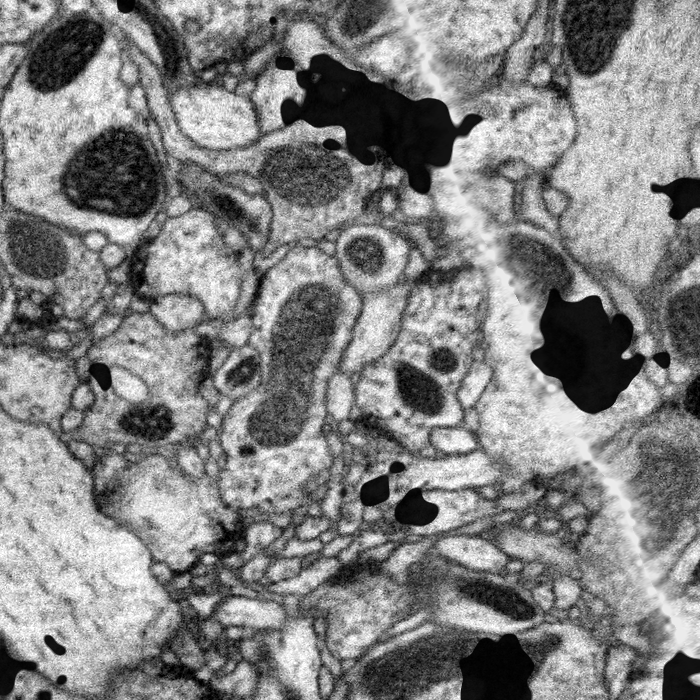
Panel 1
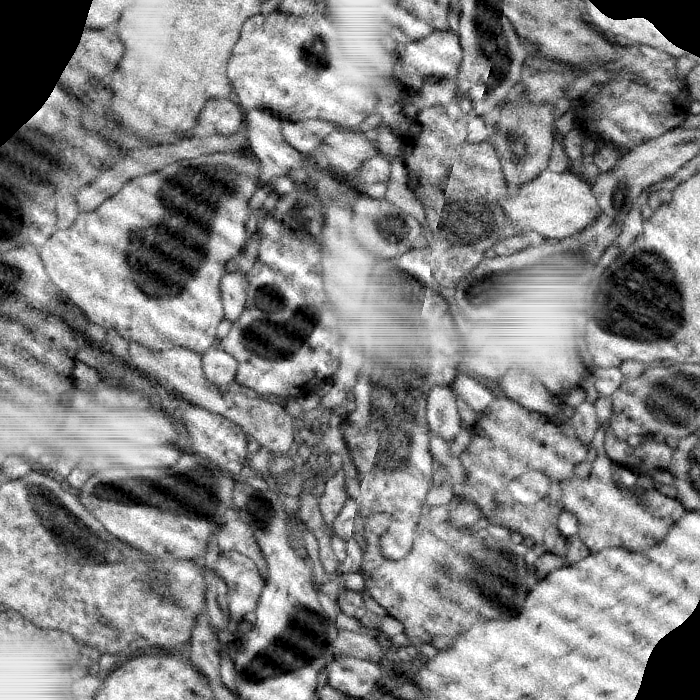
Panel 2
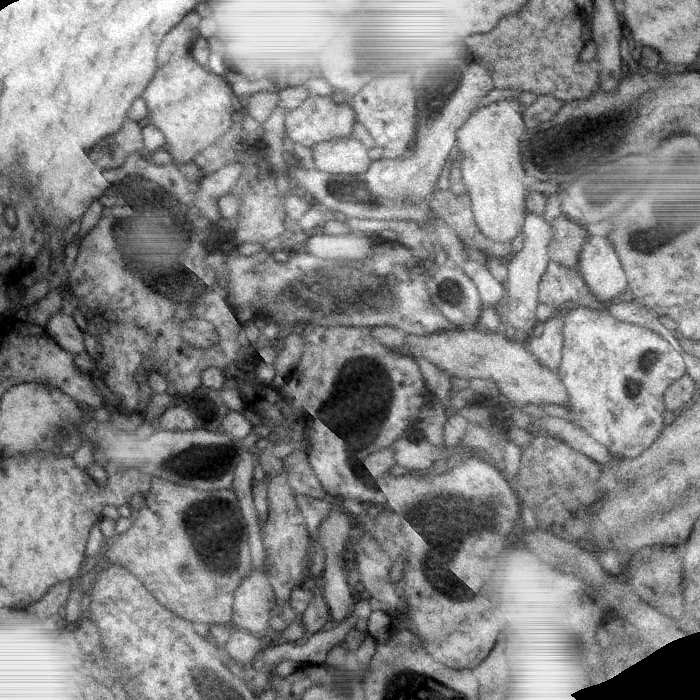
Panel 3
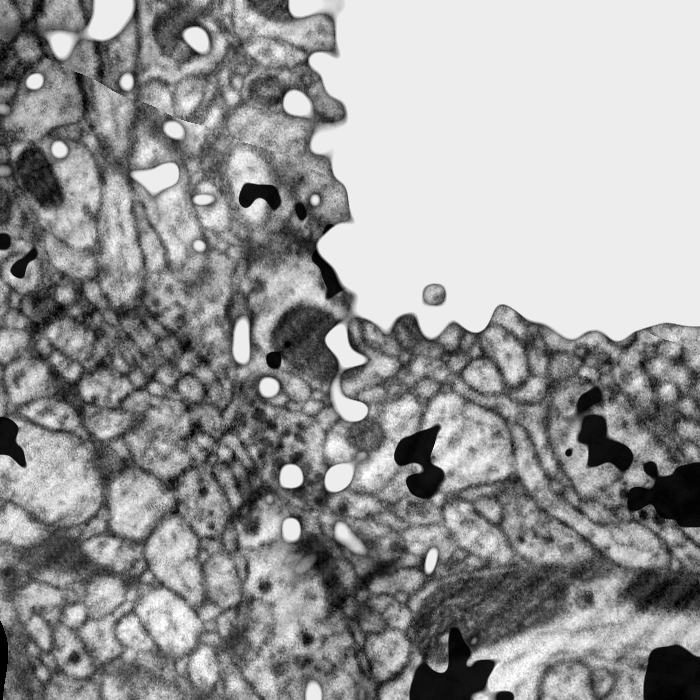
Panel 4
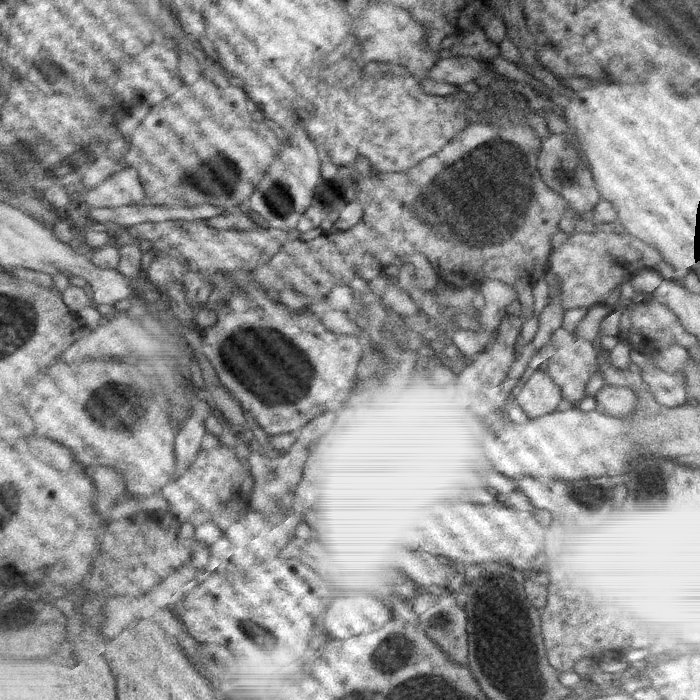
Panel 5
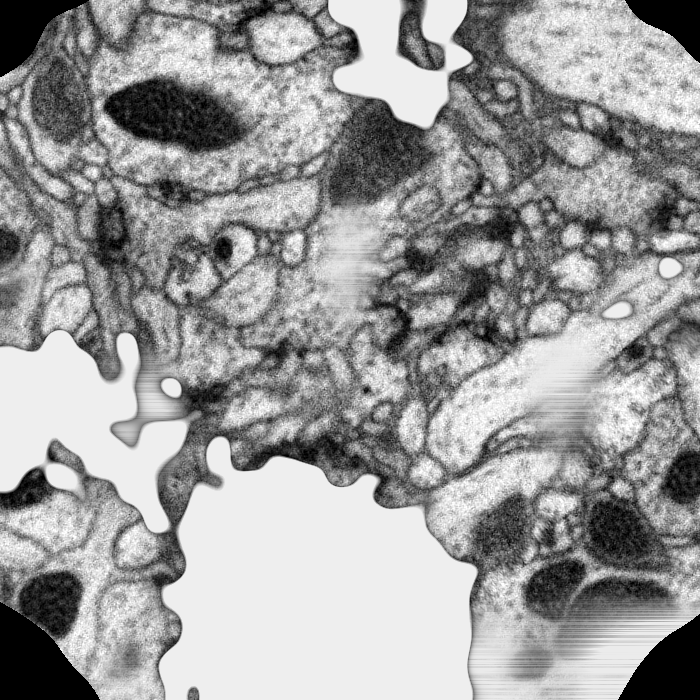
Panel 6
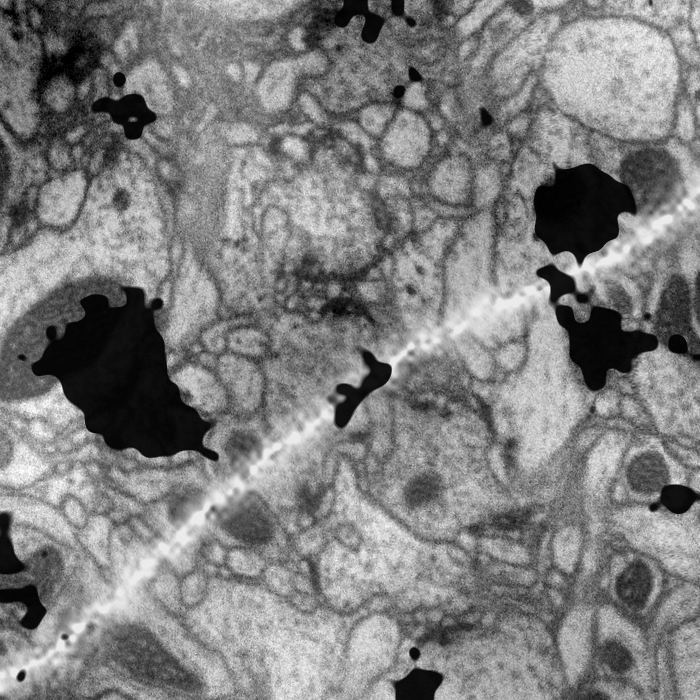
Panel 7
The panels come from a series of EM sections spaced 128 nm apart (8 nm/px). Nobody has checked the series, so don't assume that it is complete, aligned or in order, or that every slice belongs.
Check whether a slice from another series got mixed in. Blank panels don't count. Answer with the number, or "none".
4

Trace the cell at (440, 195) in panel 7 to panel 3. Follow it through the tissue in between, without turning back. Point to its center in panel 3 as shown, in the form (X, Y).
(336, 156)

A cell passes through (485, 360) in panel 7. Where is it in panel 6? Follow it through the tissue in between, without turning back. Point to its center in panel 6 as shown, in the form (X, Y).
(408, 428)

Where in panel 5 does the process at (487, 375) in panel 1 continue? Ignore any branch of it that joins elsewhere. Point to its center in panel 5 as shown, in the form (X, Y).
(188, 441)

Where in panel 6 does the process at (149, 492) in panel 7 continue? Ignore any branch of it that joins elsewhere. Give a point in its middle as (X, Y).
(161, 316)

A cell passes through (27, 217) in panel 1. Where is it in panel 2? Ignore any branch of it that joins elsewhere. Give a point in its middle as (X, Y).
(675, 400)

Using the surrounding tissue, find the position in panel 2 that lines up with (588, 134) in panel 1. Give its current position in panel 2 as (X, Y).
(222, 43)

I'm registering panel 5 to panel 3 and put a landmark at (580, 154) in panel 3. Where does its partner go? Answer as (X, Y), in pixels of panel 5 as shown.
(484, 621)

